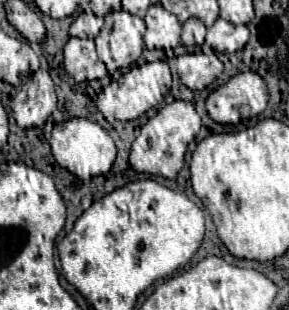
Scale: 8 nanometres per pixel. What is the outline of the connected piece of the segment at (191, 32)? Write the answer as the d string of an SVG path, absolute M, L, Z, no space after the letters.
M188 18L182 24L182 44L186 46L202 46L206 36L206 26L198 18Z

